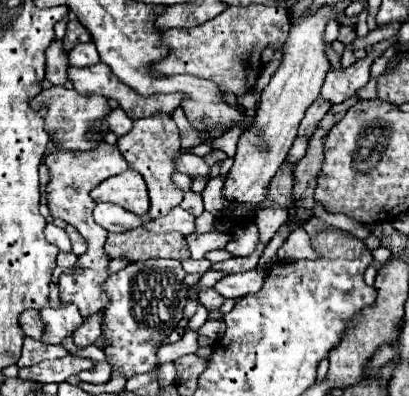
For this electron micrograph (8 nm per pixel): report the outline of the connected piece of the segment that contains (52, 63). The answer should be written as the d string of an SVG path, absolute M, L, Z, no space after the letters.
M54 41L48 51L46 51L46 79L52 85L64 85L66 83L66 71L68 71L68 57L66 51L62 49L60 41Z

